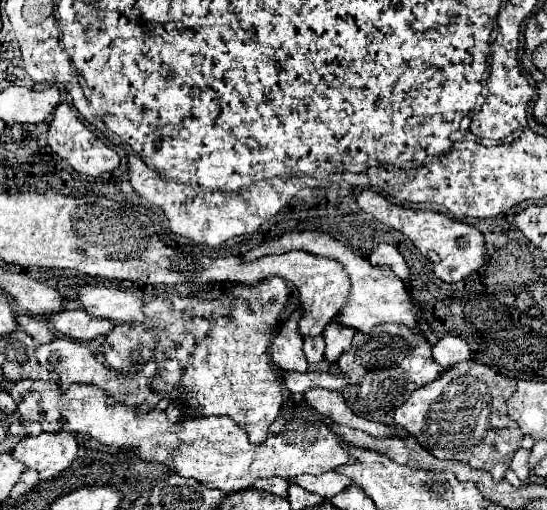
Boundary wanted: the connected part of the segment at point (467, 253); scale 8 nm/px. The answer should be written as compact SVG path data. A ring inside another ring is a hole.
M363 190L357 198L357 204L363 212L375 216L385 226L395 228L405 236L409 236L409 240L421 250L421 254L431 258L435 274L445 282L457 282L459 276L469 276L471 270L481 268L485 262L485 238L475 226L453 220L433 210L409 210L409 208L391 204L387 198L371 190Z

